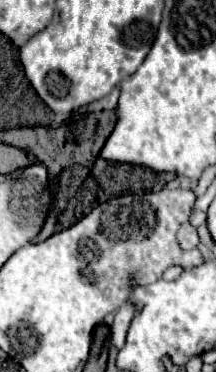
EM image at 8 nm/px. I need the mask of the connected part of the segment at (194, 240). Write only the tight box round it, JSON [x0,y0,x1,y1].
[177,221,199,249]

